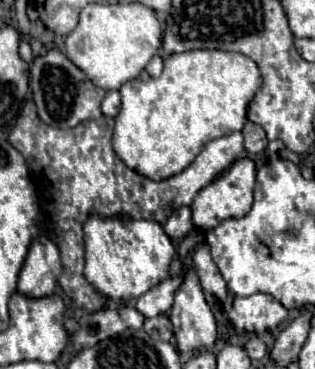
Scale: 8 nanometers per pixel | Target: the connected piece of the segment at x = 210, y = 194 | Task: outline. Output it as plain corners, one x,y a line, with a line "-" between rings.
242,158
232,164
228,174
216,178
212,184
202,188
194,202
192,202
192,220
198,228
204,232
214,230
222,220
226,218
242,218
250,212
252,206
252,192
254,192
254,178
256,178
256,168
250,158

